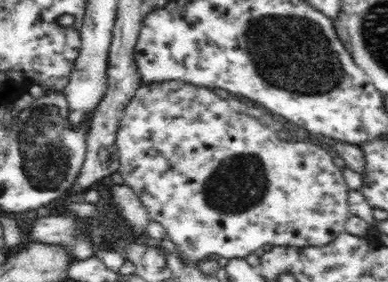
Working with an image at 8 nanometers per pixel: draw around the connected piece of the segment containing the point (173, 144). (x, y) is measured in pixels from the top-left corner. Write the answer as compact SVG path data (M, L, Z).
M181 81L142 84L124 109L117 131L116 148L119 156L118 172L126 184L139 196L149 212L150 219L153 222L159 222L165 228L167 237L178 247L177 258L181 258L181 261L185 263L197 264L200 259L208 259L210 255L218 255L228 260L243 257L257 251L263 245L275 247L289 245L299 248L327 245L339 233L345 232L345 223L352 215L349 209L349 186L343 178L341 168L333 162L332 151L312 145L305 137L281 141L270 124L261 125L259 118L233 111L226 99L221 98L213 90L203 89L198 85Z

